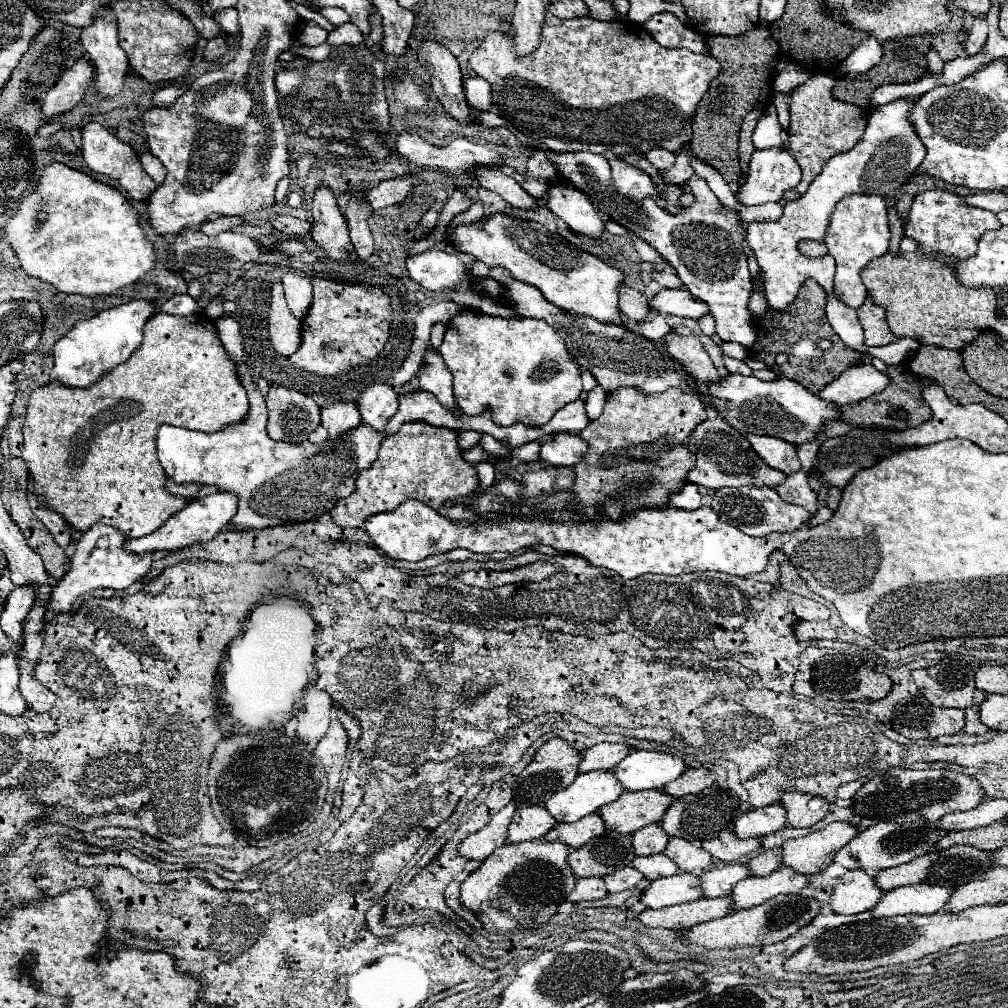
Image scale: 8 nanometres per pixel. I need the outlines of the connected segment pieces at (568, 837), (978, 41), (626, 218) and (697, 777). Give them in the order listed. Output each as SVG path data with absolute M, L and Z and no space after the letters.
M595 812L573 824L557 824L545 838L551 842L557 840L557 842L569 844L571 848L577 848L577 846L587 844L591 838L601 836L603 832L605 832L603 818Z
M975 16L969 32L967 32L967 44L965 44L965 52L969 56L975 56L981 52L983 44L987 40L987 20L983 16Z
M545 150L545 154L547 160L557 168L557 172L567 178L577 190L581 190L599 212L607 214L611 220L615 220L635 236L651 242L651 246L673 266L687 290L697 300L709 304L709 312L715 318L715 332L723 342L737 342L743 348L749 348L755 342L757 332L753 328L753 318L747 310L747 300L751 294L751 276L743 250L745 228L739 212L723 206L721 200L709 190L705 180L694 174L687 185L693 190L697 202L693 202L689 208L679 210L677 214L671 214L659 208L651 198L643 198L639 204L623 196L613 184L609 162L601 154L557 154L549 150Z
M689 768L687 772L683 772L683 776L669 782L663 788L663 792L667 792L673 798L681 798L691 792L701 792L703 788L711 786L715 780L717 780L717 774L707 768Z

